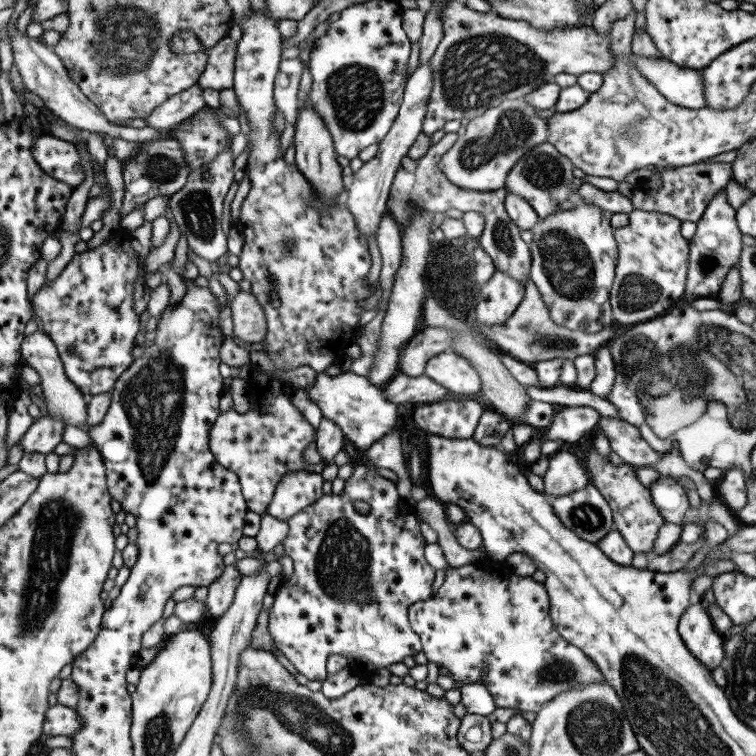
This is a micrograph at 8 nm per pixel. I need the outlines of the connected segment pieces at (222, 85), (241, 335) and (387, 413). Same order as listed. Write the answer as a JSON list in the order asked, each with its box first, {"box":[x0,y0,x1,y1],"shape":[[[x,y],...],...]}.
[{"box":[196,37,236,89],"shape":[[[224,37],[206,50],[206,65],[196,82],[201,88],[229,89],[233,82],[236,43]]]},{"box":[229,289,266,342],"shape":[[[241,289],[229,304],[232,318],[232,333],[244,342],[262,342],[266,333],[266,320],[262,306],[249,292]]]},{"box":[303,371,399,454],"shape":[[[328,371],[316,373],[314,383],[303,391],[319,408],[322,418],[334,422],[341,429],[345,443],[361,454],[393,428],[399,430],[395,404],[385,400],[379,388],[368,384],[367,377],[357,376],[351,371],[336,376],[331,376]]]}]

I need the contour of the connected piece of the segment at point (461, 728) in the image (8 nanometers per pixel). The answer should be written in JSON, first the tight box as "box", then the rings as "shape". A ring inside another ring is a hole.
{"box":[456,713,492,753],"shape":[[[465,713],[459,719],[456,739],[469,753],[483,752],[492,740],[491,724],[485,716]]]}

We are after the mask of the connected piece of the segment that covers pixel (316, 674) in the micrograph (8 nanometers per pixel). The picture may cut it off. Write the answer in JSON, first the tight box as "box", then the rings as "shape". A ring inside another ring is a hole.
{"box":[267,465,434,682],"shape":[[[357,465],[353,468],[353,473],[347,481],[344,482],[343,491],[337,495],[322,495],[317,501],[312,502],[305,509],[291,516],[286,524],[288,532],[283,539],[282,546],[292,562],[292,575],[283,577],[281,585],[275,592],[271,608],[268,610],[267,630],[270,632],[275,646],[279,652],[283,653],[285,658],[293,664],[299,674],[303,674],[308,680],[319,680],[320,682],[326,677],[326,658],[332,654],[338,654],[347,658],[347,662],[356,664],[367,670],[377,670],[387,667],[394,662],[402,662],[405,656],[414,656],[420,651],[420,638],[410,627],[408,621],[408,608],[414,602],[425,601],[433,596],[431,586],[434,579],[434,568],[427,564],[423,551],[426,540],[421,536],[419,530],[419,521],[415,518],[413,507],[401,499],[395,490],[396,483],[381,478],[375,473],[371,465]],[[362,500],[368,505],[369,509],[366,514],[359,514],[353,508],[353,501]]]}

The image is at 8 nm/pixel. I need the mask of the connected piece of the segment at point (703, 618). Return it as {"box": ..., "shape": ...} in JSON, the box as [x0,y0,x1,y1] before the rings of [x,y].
{"box":[677,602,724,671],"shape":[[[698,602],[690,604],[679,617],[677,630],[685,648],[710,671],[724,657],[723,637],[711,623],[705,606]]]}

